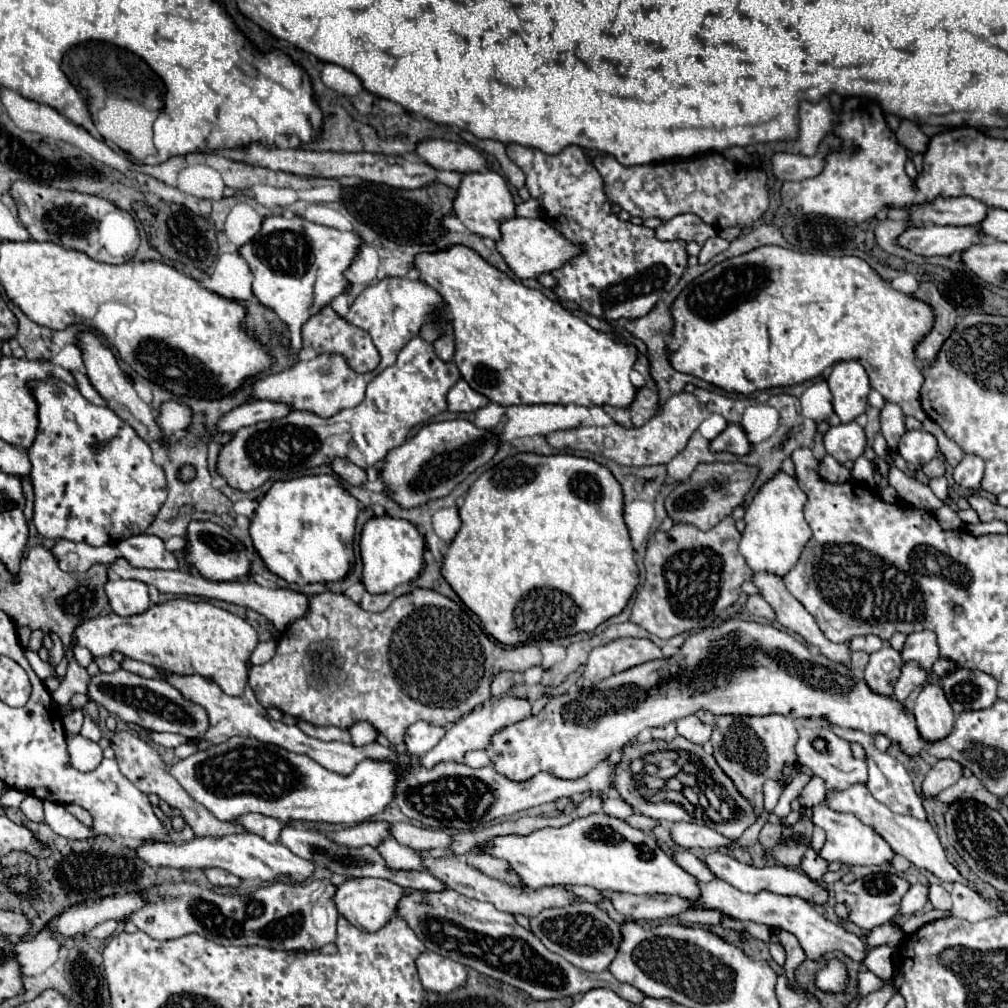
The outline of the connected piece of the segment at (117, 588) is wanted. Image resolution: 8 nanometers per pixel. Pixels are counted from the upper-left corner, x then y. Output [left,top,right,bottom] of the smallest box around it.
[104,579,150,617]

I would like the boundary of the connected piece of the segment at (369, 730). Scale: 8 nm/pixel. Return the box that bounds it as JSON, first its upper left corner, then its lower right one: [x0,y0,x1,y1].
[348,721,378,745]

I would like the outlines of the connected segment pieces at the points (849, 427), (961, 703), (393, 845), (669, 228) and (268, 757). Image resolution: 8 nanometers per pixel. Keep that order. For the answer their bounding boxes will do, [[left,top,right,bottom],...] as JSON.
[[824,421,866,463],[940,669,998,713],[378,839,424,869],[656,213,718,245],[168,737,394,823]]

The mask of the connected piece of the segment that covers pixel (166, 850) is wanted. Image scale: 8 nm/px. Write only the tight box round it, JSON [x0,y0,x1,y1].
[136,833,314,881]

